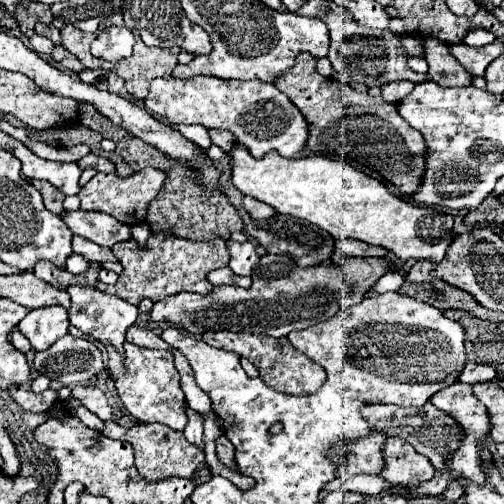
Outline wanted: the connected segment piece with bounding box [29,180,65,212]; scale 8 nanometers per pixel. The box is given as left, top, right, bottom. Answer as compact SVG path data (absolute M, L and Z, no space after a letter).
M29 180L41 194L43 194L43 200L45 200L45 206L51 210L51 212L59 212L61 210L61 200L65 198L63 192L59 192L57 188L53 188L51 184L43 182L43 180Z

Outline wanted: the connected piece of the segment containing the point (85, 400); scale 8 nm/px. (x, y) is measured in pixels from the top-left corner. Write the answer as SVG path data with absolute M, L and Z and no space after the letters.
M77 384L73 386L73 398L77 398L87 410L91 410L93 414L97 414L101 420L111 420L111 406L107 402L107 396L95 388L95 386L87 386L87 384Z

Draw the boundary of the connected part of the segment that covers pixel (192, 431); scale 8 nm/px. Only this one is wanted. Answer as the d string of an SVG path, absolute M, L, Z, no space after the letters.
M185 406L185 412L187 412L187 416L189 416L189 424L185 426L183 434L185 434L185 438L187 438L191 444L195 444L199 450L203 450L203 448L205 448L205 440L203 440L203 420L201 420L201 416L199 416L195 410L191 410L189 406Z

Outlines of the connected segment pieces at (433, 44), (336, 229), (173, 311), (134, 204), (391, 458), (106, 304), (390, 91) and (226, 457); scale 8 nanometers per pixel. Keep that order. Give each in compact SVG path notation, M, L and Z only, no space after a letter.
M427 38L425 52L429 62L429 78L439 86L471 86L473 76L447 52L447 44Z
M239 144L229 152L229 158L233 166L231 182L237 190L269 204L279 214L309 220L335 238L355 238L373 246L383 246L399 260L417 258L431 262L441 262L453 240L451 214L413 206L393 196L379 180L373 180L349 164L325 156L287 160L277 152L269 152L263 160L255 160Z
M263 254L259 256L259 264L253 268L253 286L243 290L239 286L215 286L211 294L201 296L201 294L191 294L191 292L179 292L175 296L169 296L161 302L157 302L151 310L151 320L153 322L173 322L183 326L189 334L205 334L207 330L231 330L231 332L253 332L253 334L267 334L273 338L283 338L291 330L305 330L317 322L329 320L335 316L335 312L353 306L363 300L363 296L375 286L375 282L389 272L389 264L385 258L379 260L347 260L343 266L309 266L309 268L299 268L293 260L287 256L273 256L273 254Z
M145 168L141 172L135 172L127 178L121 178L117 172L105 174L99 172L95 178L91 178L83 190L79 192L81 198L81 210L97 210L97 212L105 212L113 218L117 218L119 222L127 224L127 226L135 226L141 224L145 220L145 212L147 206L151 202L153 196L157 196L157 192L161 190L161 184L165 180L165 174L161 170L153 170L153 168Z
M387 438L383 456L387 468L383 468L381 476L391 484L417 484L431 480L435 474L431 462L425 456L419 456L405 440Z
M69 286L67 292L71 294L71 310L69 310L69 320L73 326L77 326L81 332L93 336L101 344L113 346L119 354L123 352L125 344L125 332L131 324L135 324L138 318L138 308L135 305L127 304L125 300L119 300L115 296L95 296L91 298L89 294L95 294L95 288L87 286Z
M399 80L399 82L387 82L381 86L383 90L383 98L391 104L397 104L399 100L403 100L403 96L407 96L411 90L415 88L413 82L407 82L407 80Z
M219 436L217 440L215 440L215 446L217 446L217 458L227 466L227 468L233 468L233 470L237 470L235 468L235 448L233 448L233 444L227 440L227 436Z

